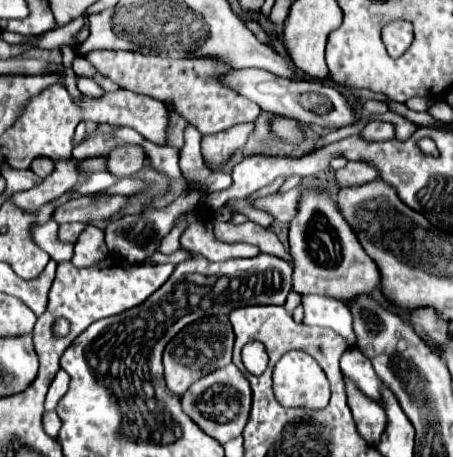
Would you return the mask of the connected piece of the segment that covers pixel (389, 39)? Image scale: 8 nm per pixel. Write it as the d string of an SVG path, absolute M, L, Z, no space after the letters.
M396 21L396 23L390 23L388 27L384 27L382 31L382 37L384 37L384 43L386 43L386 49L388 49L388 55L390 57L400 57L410 45L412 45L412 27L410 23L406 21Z

